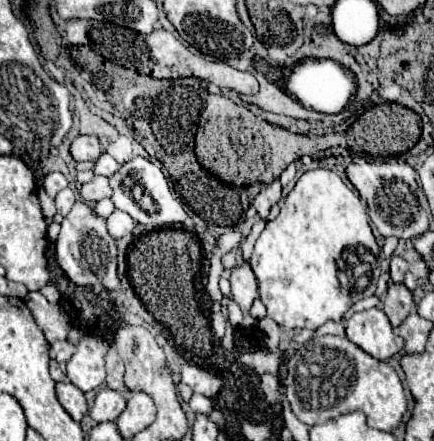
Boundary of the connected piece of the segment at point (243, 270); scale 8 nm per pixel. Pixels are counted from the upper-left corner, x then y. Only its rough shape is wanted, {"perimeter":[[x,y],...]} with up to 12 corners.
{"perimeter":[[247,262],[231,270],[231,296],[249,312],[257,280]]}

